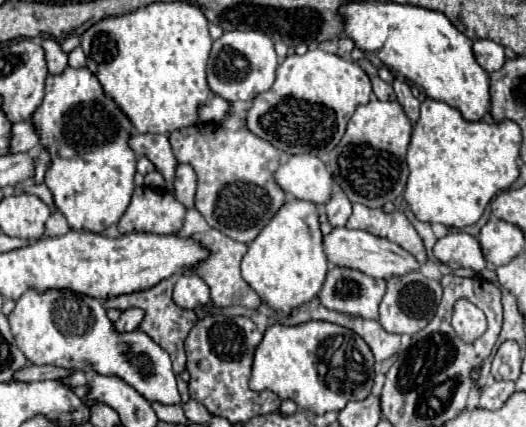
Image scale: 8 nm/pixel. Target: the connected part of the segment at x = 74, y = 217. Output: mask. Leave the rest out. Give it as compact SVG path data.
M71 66L59 76L49 74L45 98L33 122L39 128L41 144L51 152L45 184L69 226L73 230L101 234L111 224L117 224L135 188L135 152L131 152L127 144L131 122L117 104L105 96L99 80L87 68L73 70Z

